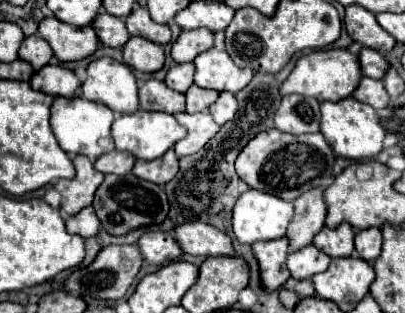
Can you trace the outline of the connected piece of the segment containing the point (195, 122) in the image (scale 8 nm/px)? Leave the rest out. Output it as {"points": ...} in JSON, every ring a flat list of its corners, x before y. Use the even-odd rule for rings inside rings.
{"points":[[201,111,201,113,177,113,175,115,177,121,189,129,189,135,185,139,181,139,177,145,175,145,175,153,177,157,185,157,185,155,193,155,197,153,199,149,203,149,211,137,217,135,219,131,219,125,213,121,213,117,207,113,207,111]]}

